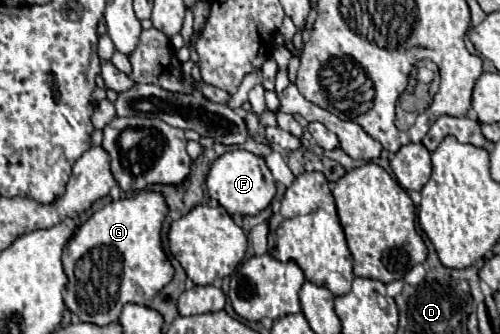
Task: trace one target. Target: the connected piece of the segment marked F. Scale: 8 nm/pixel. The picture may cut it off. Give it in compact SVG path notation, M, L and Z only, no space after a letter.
M242 149L224 153L222 157L218 157L210 167L206 185L208 185L210 199L218 201L230 215L242 215L242 217L258 215L270 205L272 197L276 195L276 183L264 159Z

